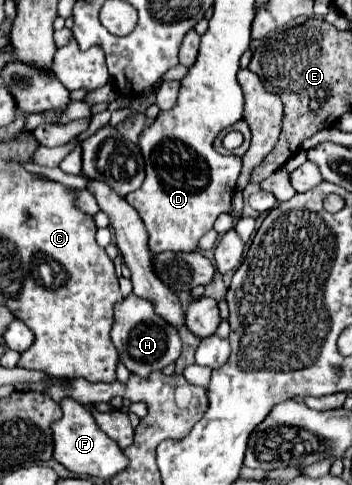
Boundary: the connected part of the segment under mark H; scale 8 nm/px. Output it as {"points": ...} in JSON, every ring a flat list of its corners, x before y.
{"points":[[135,293,123,297,119,303,115,303,115,323,111,329,113,343,119,349,121,363,129,369,129,373,135,373,137,377,147,379,153,371,161,371,167,365,175,363,181,355,181,337,179,331,163,317,159,317,151,305,151,301,137,297]]}

